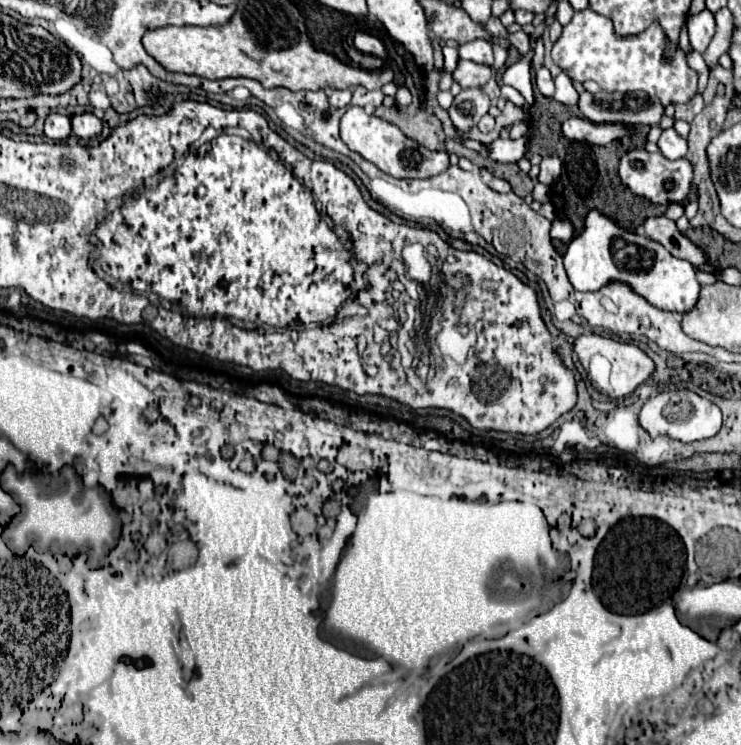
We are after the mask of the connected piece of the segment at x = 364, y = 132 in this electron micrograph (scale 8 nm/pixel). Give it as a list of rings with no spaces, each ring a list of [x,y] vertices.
[[[347,107],[345,115],[341,117],[341,139],[349,145],[349,149],[357,151],[361,157],[375,163],[383,173],[395,179],[427,179],[443,173],[449,167],[449,155],[445,151],[425,149],[417,141],[409,139],[397,125],[375,115],[367,115],[361,107]]]

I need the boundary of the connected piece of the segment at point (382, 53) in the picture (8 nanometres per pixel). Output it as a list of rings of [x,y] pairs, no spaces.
[[[355,33],[353,45],[361,53],[369,53],[369,55],[375,55],[375,57],[381,57],[381,59],[385,60],[389,59],[385,45],[377,37],[373,37],[369,33]]]

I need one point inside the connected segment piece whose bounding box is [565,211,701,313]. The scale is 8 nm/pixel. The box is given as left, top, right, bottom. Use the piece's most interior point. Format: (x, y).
(604, 253)

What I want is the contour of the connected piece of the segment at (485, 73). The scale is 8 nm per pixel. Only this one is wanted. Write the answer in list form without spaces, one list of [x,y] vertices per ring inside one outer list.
[[[459,61],[457,69],[453,71],[453,79],[463,87],[483,87],[493,77],[491,67],[479,65],[473,61]]]

